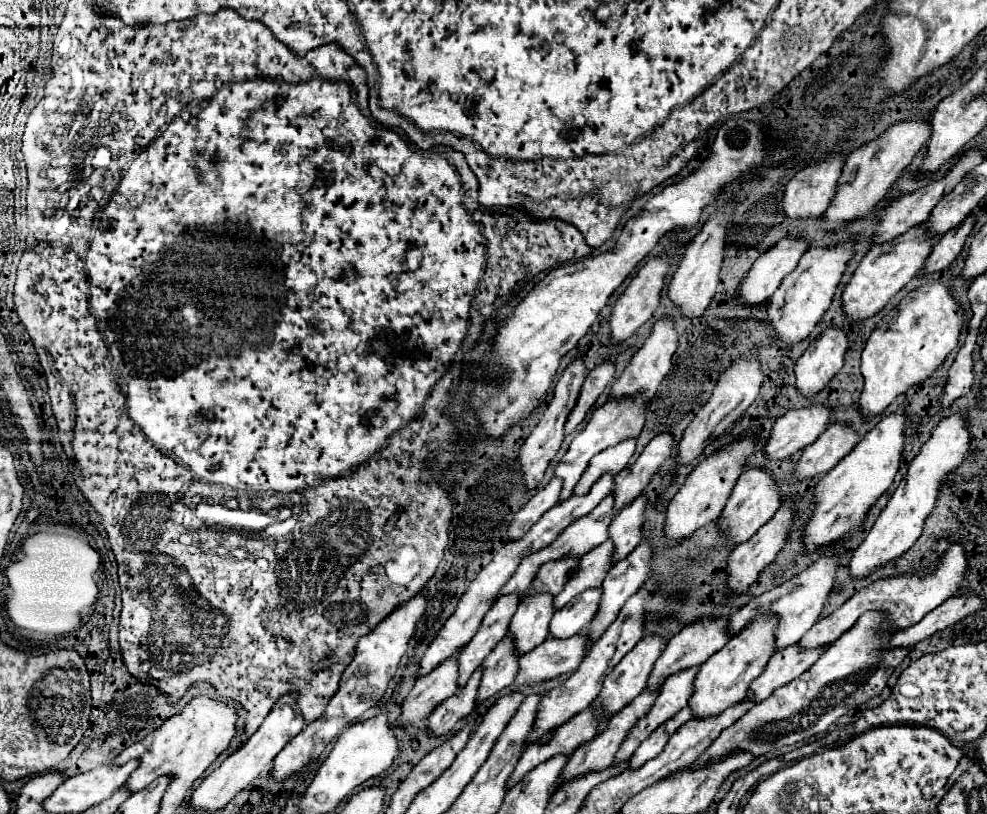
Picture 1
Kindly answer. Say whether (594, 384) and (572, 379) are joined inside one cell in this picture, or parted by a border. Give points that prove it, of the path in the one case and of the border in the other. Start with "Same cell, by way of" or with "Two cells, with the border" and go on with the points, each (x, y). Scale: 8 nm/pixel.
Two cells, with the border (566, 434), (564, 428), (567, 417), (575, 408), (575, 403), (577, 403), (581, 387), (587, 378), (588, 372)

